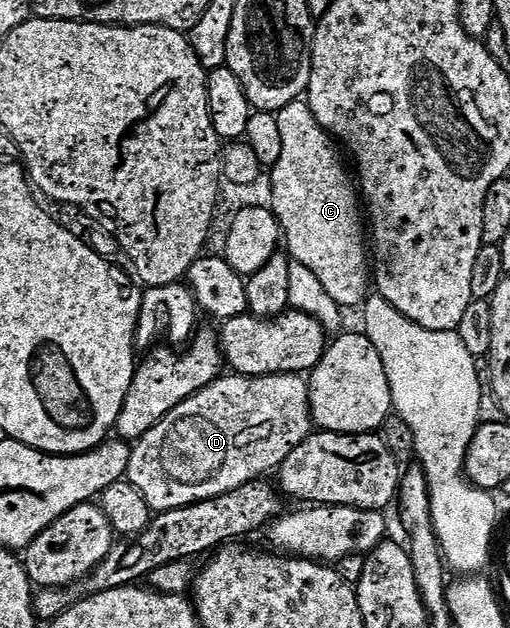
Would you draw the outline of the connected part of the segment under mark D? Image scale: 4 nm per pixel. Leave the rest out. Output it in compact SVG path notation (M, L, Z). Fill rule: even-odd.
M230 373L183 400L183 404L171 408L151 432L132 443L127 481L139 488L150 511L190 506L231 492L248 482L256 482L268 475L265 474L268 470L276 471L281 462L309 437L314 426L313 415L309 412L309 384L302 375L268 374L249 378L245 374Z

